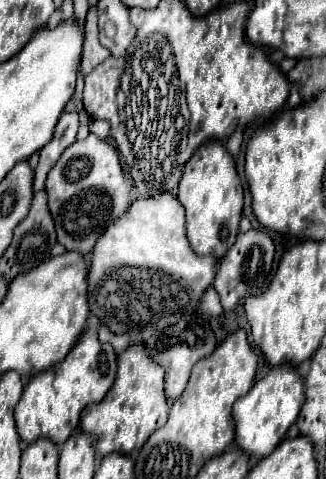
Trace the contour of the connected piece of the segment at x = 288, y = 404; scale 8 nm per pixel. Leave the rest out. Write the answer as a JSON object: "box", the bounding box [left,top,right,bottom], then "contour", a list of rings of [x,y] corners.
{"box":[233,365,303,457],"contour":[[[281,365],[273,367],[267,377],[259,379],[247,395],[243,395],[233,405],[233,423],[235,423],[235,443],[241,451],[251,457],[267,457],[279,441],[283,441],[287,429],[295,423],[299,409],[303,405],[303,379],[293,367]]]}

